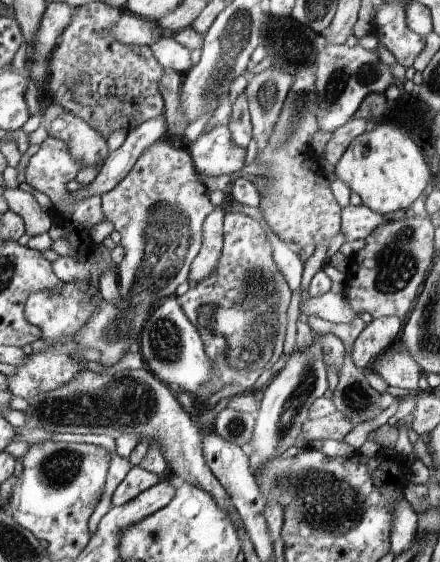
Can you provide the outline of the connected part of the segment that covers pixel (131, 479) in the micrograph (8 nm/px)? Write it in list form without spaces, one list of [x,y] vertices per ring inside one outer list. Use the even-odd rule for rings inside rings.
[[[139,465],[131,466],[126,478],[116,488],[111,499],[112,506],[122,506],[136,498],[141,492],[148,490],[151,486],[158,484],[159,476],[148,472],[146,468],[140,468]]]

